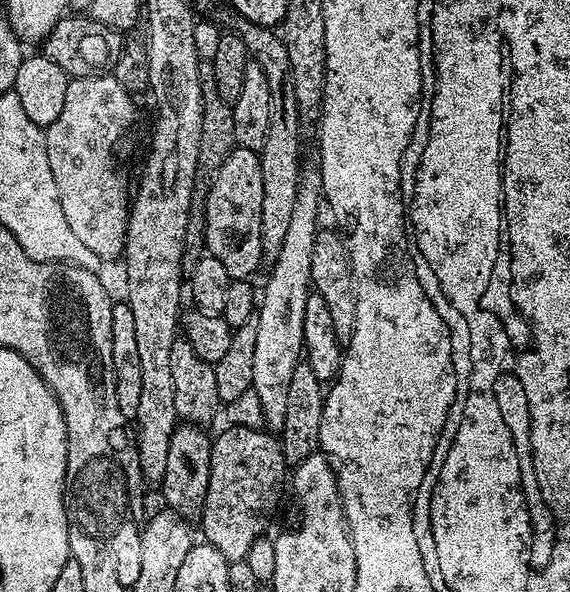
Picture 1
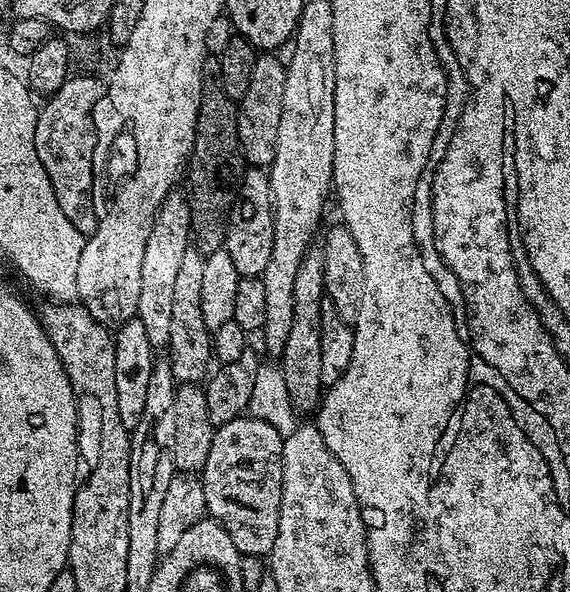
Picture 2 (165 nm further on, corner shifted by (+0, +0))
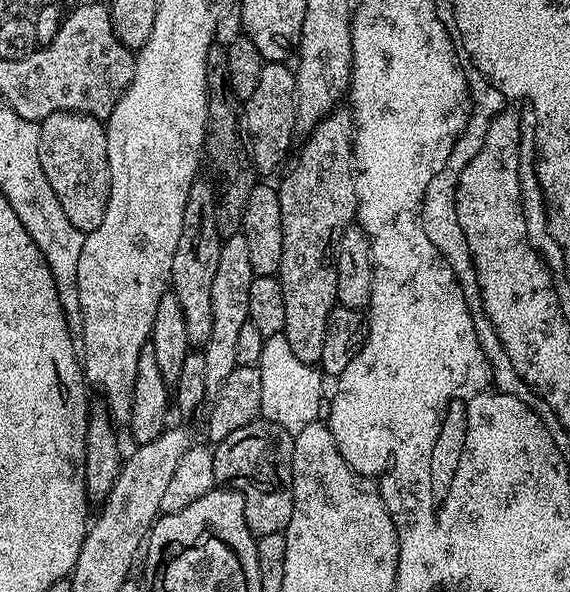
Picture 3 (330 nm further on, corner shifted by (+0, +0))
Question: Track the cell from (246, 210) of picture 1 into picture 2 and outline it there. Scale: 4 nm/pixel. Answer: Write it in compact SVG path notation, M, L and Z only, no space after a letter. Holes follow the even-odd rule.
M249 167L236 193L236 203L228 216L228 233L223 248L234 262L234 270L241 276L263 277L270 263L270 250L274 246L272 225L272 193L268 191L268 174L263 168Z

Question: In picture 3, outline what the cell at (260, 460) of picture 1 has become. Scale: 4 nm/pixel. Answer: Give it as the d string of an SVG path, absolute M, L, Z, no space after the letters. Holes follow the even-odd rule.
M258 419L214 448L214 478L217 485L227 486L244 495L244 513L248 528L259 538L283 532L292 513L292 442L293 433L266 419Z

